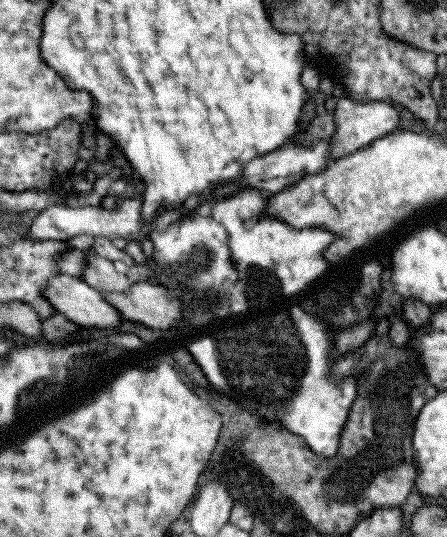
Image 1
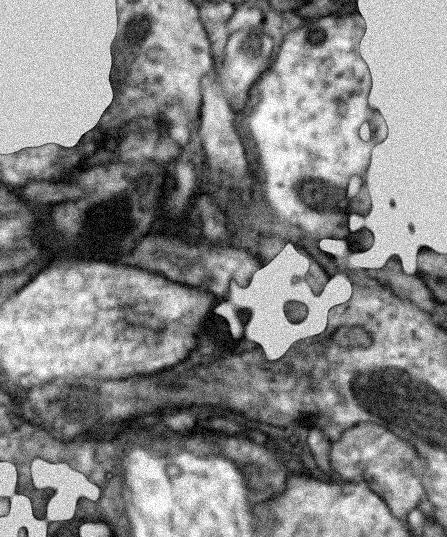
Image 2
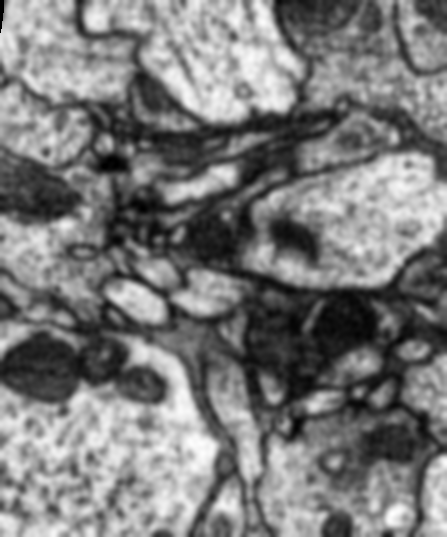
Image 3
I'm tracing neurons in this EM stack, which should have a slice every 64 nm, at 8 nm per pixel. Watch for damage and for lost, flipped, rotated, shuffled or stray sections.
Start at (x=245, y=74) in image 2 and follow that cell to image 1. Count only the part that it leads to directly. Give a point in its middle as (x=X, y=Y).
(x=212, y=512)

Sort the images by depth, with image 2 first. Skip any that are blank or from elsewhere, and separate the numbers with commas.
2, 3, 1

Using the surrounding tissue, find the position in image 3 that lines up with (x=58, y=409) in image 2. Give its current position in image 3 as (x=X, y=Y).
(x=365, y=137)

